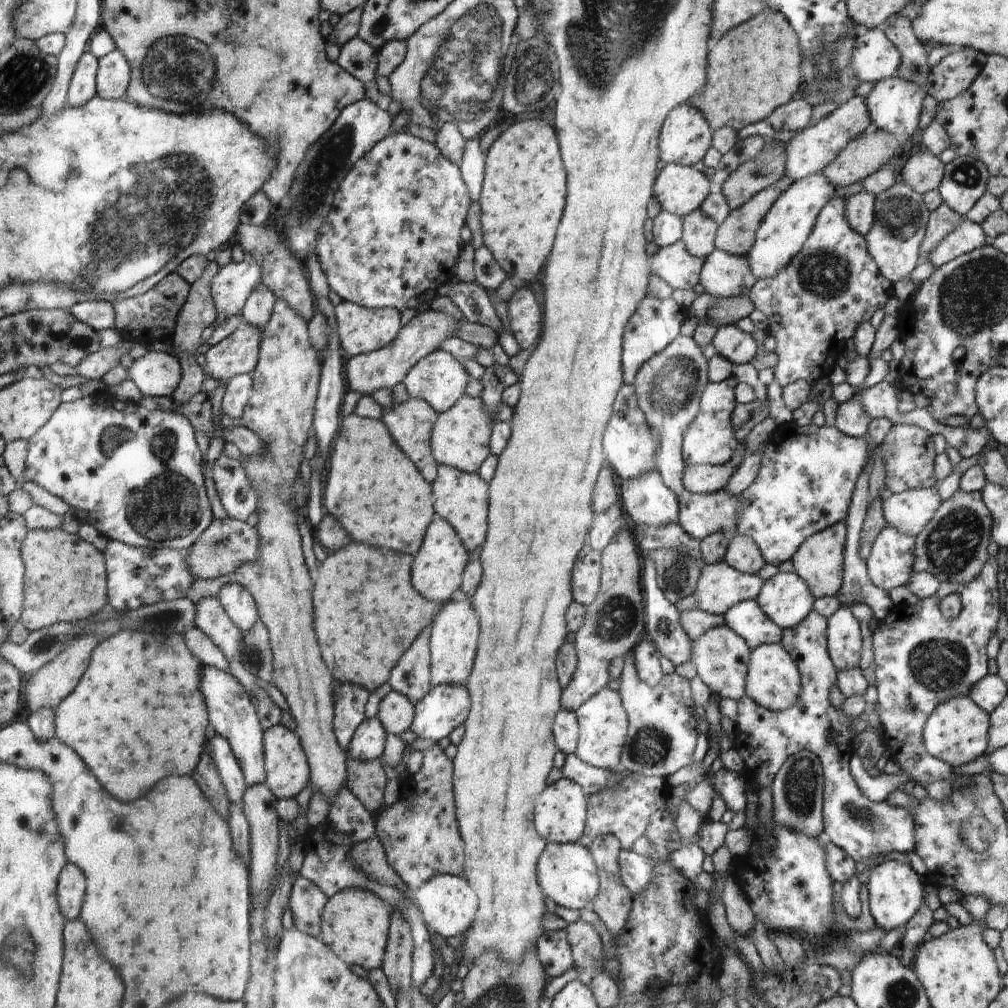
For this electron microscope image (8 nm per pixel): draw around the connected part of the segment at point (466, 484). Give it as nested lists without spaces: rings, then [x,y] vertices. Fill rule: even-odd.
[[[440,464],[438,478],[431,486],[435,515],[440,515],[440,518],[446,519],[453,526],[469,554],[480,550],[487,537],[486,532],[489,532],[486,530],[486,512],[489,512],[488,484],[482,482],[478,474]]]

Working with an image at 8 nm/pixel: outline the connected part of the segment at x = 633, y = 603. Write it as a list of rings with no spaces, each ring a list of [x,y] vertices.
[[[625,528],[618,532],[612,542],[601,552],[601,584],[596,600],[588,607],[585,624],[578,630],[574,640],[577,666],[566,688],[566,698],[562,698],[562,706],[575,712],[589,700],[593,694],[600,692],[613,683],[610,680],[609,668],[613,658],[624,656],[630,652],[644,632],[644,600],[640,590],[640,556],[636,542],[628,536]]]

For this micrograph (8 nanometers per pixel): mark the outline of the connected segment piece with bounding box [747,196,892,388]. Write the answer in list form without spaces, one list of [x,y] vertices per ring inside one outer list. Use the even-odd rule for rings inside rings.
[[[838,196],[834,198],[834,202],[830,202],[830,206],[826,206],[826,210],[822,210],[822,218],[817,218],[818,230],[814,230],[814,238],[805,242],[805,246],[785,270],[778,272],[774,278],[757,279],[757,284],[747,294],[755,308],[768,318],[766,333],[777,342],[774,352],[778,356],[778,364],[774,366],[774,374],[775,380],[782,388],[796,381],[812,384],[832,374],[838,356],[834,344],[850,341],[858,326],[868,322],[876,310],[884,309],[884,304],[892,296],[892,284],[881,273],[877,264],[874,264],[864,235],[860,236],[850,226],[844,200],[846,197]]]

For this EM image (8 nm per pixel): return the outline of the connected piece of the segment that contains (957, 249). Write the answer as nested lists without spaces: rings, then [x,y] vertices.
[[[965,218],[928,254],[928,261],[932,262],[937,269],[961,254],[972,252],[988,243],[990,244],[991,241],[988,240],[981,225],[974,224]]]

